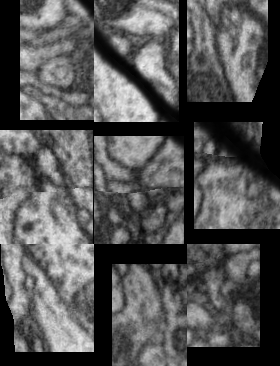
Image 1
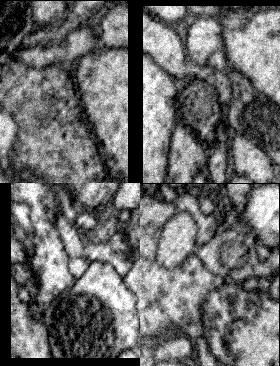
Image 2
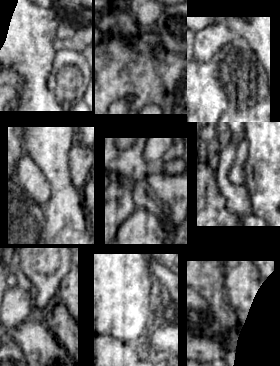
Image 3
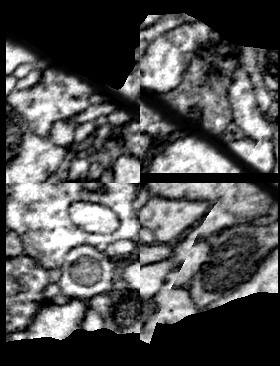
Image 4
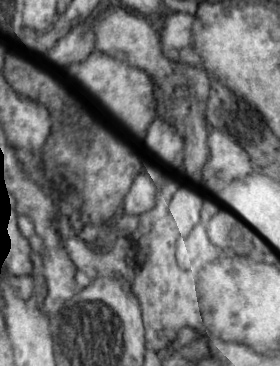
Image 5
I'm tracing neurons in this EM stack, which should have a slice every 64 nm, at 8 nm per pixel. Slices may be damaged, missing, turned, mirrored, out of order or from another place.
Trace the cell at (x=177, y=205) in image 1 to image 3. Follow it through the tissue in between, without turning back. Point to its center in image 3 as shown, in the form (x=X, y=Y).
(x=176, y=190)

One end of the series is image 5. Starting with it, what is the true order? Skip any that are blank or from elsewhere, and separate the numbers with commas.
5, 2, 4, 3, 1

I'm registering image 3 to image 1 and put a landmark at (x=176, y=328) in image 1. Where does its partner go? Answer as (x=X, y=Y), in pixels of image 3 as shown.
(x=185, y=49)

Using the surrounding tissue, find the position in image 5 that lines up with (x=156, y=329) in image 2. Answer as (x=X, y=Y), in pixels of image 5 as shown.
(x=171, y=334)

